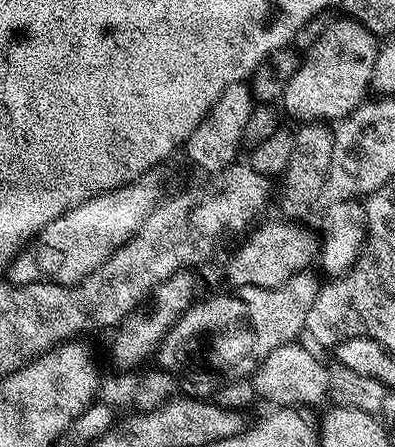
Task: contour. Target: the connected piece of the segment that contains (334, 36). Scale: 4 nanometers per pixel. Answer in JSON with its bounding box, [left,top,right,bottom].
[280,16,379,120]

